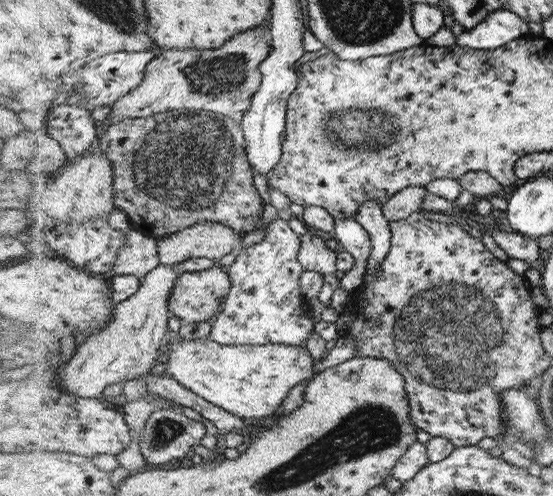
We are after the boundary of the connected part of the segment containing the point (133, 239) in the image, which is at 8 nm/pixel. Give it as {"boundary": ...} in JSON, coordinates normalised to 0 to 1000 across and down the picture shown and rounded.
{"boundary":[[[241,460],[228,472],[233,490],[213,518],[206,548],[212,554],[242,554],[259,565],[295,530],[288,510],[288,482]]]}

